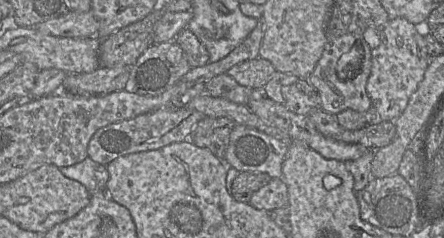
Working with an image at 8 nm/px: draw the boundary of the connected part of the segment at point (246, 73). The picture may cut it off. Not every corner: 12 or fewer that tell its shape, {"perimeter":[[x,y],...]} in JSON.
{"perimeter":[[257,57],[226,73],[243,87],[262,90],[275,68]]}

